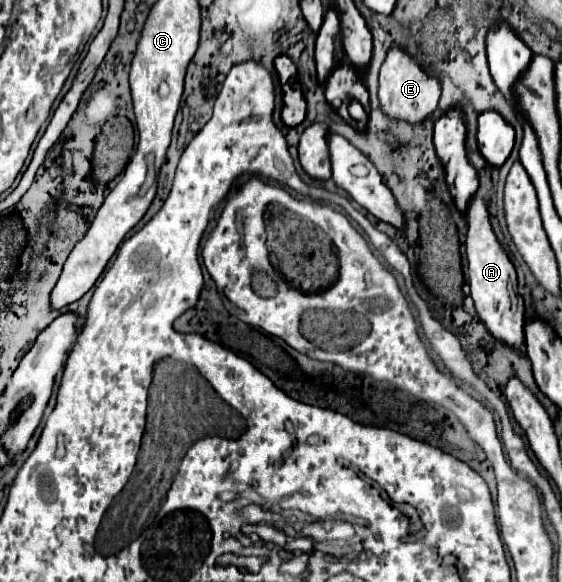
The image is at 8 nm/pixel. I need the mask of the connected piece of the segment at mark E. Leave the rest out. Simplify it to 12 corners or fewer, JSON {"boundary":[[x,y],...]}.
{"boundary":[[390,47],[380,69],[380,107],[420,123],[440,99],[406,49]]}

